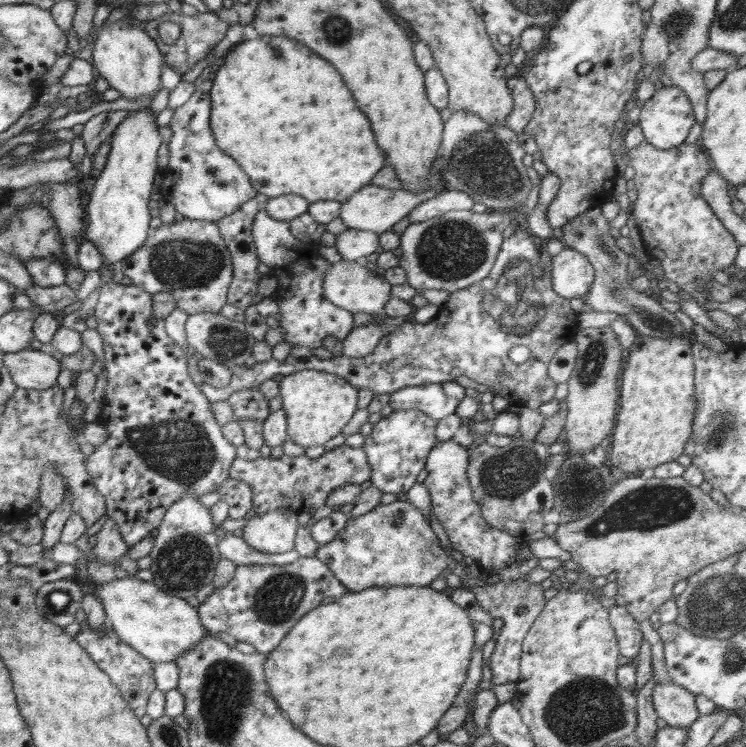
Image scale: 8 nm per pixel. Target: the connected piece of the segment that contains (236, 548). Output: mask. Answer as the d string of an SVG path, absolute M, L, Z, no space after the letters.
M232 533L226 534L223 538L218 537L218 551L222 553L223 558L232 560L236 566L248 564L284 566L300 558L295 548L281 553L267 553L253 549L243 538L236 537Z

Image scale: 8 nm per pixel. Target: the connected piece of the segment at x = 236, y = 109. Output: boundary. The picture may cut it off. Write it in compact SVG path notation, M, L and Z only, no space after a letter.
M262 35L240 41L226 55L209 93L212 99L210 123L217 146L238 162L254 190L269 198L296 194L310 203L336 200L342 204L362 186L372 184L374 176L388 163L374 140L366 114L358 110L336 68L296 39Z

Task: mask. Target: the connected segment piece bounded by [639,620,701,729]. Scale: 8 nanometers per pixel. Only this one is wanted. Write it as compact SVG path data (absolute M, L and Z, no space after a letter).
M650 620L639 624L643 640L652 647L653 676L657 681L652 694L655 713L668 726L687 729L701 714L695 703L695 695L669 680L663 662L662 638Z

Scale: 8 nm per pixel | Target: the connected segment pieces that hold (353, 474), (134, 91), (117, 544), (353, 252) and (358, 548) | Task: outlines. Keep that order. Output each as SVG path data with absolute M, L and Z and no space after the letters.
M346 443L324 452L318 458L282 455L281 458L245 460L236 457L229 470L230 478L244 481L252 487L252 507L255 506L256 515L282 507L290 508L298 514L316 510L326 504L326 498L335 488L347 484L360 485L369 480L371 474L372 469L364 449L353 448Z
M120 19L107 26L100 27L98 37L91 55L94 66L100 77L105 78L110 88L120 92L120 96L136 100L142 97L155 96L160 88L160 70L164 57L156 41L138 27L132 25L128 19Z
M107 519L101 530L96 534L97 543L93 553L101 565L114 566L120 558L128 554L129 548L122 539L119 525L113 519Z
M348 228L336 235L335 247L344 260L357 262L381 251L378 233Z
M408 500L378 505L366 514L350 517L330 542L319 545L315 557L354 592L372 587L428 587L450 563L450 554L440 545L430 522Z

